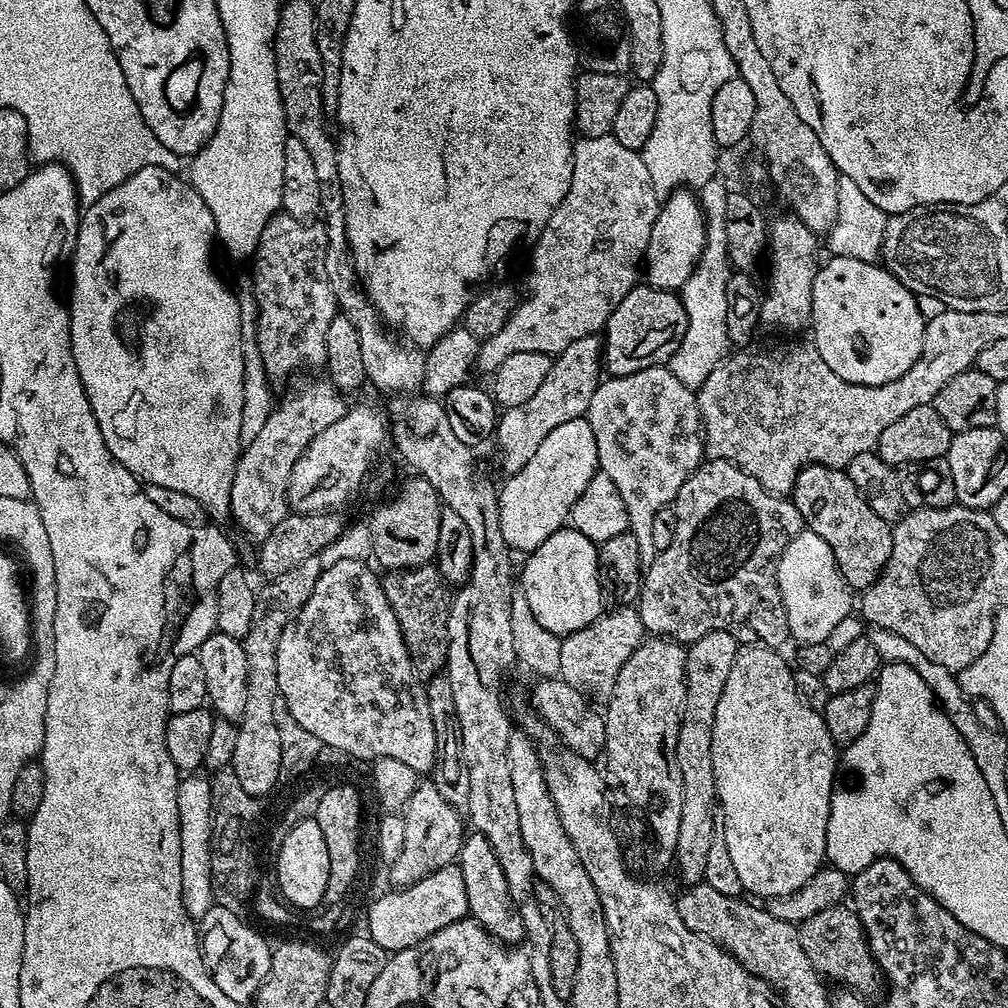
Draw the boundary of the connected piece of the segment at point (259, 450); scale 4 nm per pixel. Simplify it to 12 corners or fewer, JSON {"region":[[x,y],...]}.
{"region":[[308,380],[243,445],[231,519],[253,542],[289,515],[294,462],[346,411]]}

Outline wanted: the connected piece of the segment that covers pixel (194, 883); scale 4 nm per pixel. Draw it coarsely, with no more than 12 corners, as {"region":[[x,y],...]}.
{"region":[[211,779],[178,786],[182,902],[193,921],[212,909],[205,847]]}

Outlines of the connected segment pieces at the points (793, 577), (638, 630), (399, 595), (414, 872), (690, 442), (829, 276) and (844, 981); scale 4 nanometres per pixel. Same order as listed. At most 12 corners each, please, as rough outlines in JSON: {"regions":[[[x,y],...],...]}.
{"regions":[[[811,530],[776,564],[788,634],[825,643],[854,590]],[[613,607],[563,637],[559,679],[606,702],[646,633]],[[435,563],[382,583],[417,676],[448,660],[453,593]],[[432,782],[417,783],[402,815],[402,854],[389,885],[457,863],[461,813]],[[665,365],[603,379],[586,419],[640,559],[704,458]],[[887,268],[816,269],[811,343],[862,386],[922,354],[921,301]],[[841,902],[801,921],[821,977],[866,998],[884,986],[864,927]]]}

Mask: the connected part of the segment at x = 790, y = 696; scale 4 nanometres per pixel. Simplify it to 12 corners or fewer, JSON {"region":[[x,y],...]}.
{"region":[[745,644],[714,710],[744,892],[825,867],[838,746],[777,649]]}

